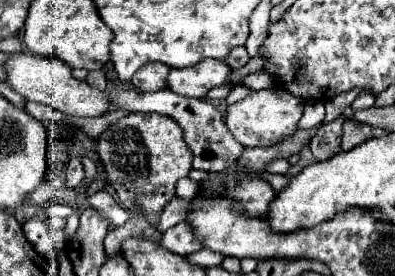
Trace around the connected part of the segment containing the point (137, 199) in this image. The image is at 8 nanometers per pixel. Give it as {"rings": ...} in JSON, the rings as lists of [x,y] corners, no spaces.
{"rings":[[[138,112],[118,120],[98,138],[98,156],[122,206],[144,214],[152,226],[158,224],[164,206],[176,196],[176,180],[192,170],[192,154],[180,136],[180,126],[164,114]]]}

